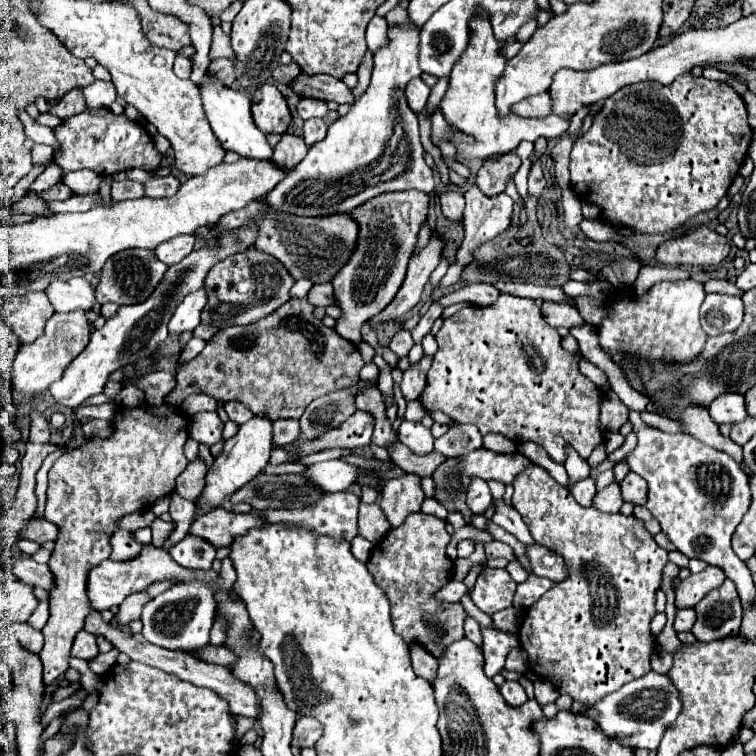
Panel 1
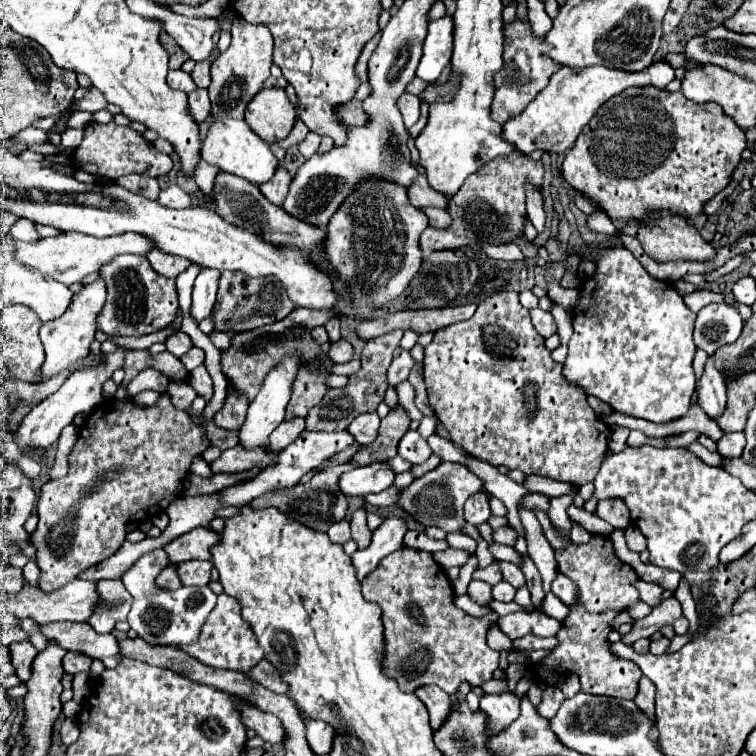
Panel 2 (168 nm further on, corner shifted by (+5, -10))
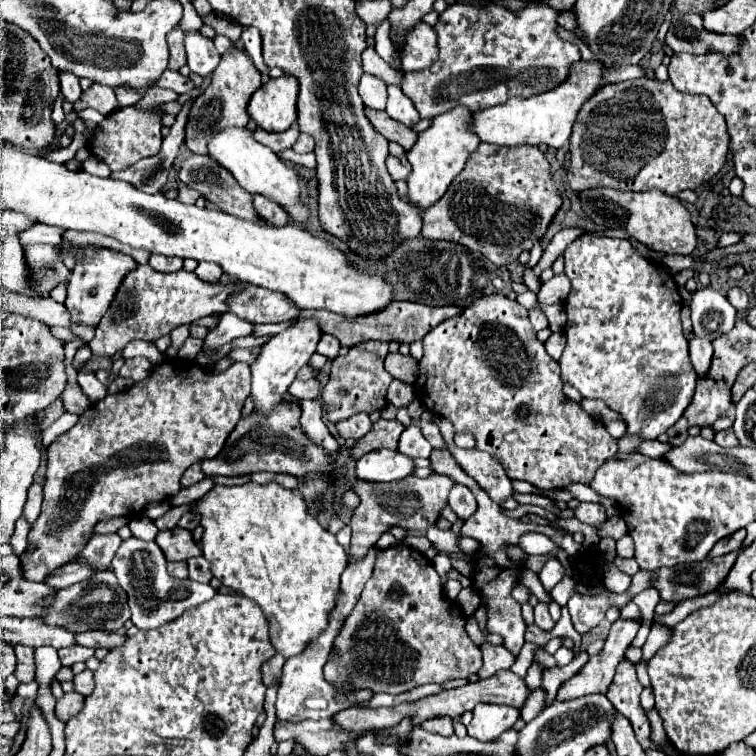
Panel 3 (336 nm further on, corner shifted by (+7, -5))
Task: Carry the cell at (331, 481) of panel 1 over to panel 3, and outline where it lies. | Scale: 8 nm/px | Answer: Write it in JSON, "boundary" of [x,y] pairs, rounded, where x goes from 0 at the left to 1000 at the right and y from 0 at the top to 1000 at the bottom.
{"boundary":[[[492,595],[471,611],[471,630],[492,638],[521,638],[545,630],[550,614],[526,595]]]}

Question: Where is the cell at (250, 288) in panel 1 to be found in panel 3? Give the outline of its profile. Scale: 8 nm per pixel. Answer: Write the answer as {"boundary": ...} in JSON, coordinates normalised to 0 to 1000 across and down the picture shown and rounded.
{"boundary":[[[325,376],[320,386],[310,389],[302,397],[302,405],[304,405],[304,413],[336,429],[384,426],[384,423],[392,423],[397,415],[397,407],[386,397],[376,394],[376,389],[349,384],[333,376]]]}

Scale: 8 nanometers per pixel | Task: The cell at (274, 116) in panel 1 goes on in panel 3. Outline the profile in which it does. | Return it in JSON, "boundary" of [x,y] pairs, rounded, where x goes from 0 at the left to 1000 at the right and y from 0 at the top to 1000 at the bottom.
{"boundary":[[[384,98],[354,106],[336,122],[328,151],[354,175],[376,175],[392,161],[394,108]]]}

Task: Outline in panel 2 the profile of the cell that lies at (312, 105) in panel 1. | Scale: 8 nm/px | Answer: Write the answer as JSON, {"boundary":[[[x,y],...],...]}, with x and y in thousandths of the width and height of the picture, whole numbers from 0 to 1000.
{"boundary":[[[392,157],[392,163],[389,163],[389,171],[384,173],[384,179],[376,184],[376,187],[370,187],[368,192],[370,194],[384,194],[384,192],[389,192],[389,189],[397,189],[402,181],[407,179],[407,168],[399,163],[399,157]]]}

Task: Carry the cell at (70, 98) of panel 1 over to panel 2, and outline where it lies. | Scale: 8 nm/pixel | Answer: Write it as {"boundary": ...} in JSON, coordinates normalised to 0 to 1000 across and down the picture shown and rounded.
{"boundary":[[[122,118],[114,128],[108,128],[106,134],[101,134],[101,136],[95,139],[95,149],[98,149],[98,147],[119,147],[119,149],[127,149],[127,147],[132,147],[132,144],[138,144],[138,142],[140,142],[138,126],[135,126],[130,118]]]}

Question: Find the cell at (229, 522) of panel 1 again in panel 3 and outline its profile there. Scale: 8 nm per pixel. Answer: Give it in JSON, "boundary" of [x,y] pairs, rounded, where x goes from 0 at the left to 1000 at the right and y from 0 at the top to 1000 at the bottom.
{"boundary":[[[238,696],[220,701],[220,704],[209,704],[206,720],[217,730],[217,735],[228,743],[230,741],[249,741],[254,735],[267,735],[267,728],[254,714],[254,706]]]}

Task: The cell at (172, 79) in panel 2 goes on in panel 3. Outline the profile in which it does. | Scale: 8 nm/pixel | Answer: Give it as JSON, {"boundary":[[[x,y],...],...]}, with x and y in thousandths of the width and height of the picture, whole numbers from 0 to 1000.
{"boundary":[[[217,93],[217,98],[206,106],[206,114],[230,119],[233,124],[246,124],[246,122],[251,122],[257,116],[251,103],[241,101],[238,95],[230,95],[230,93]]]}

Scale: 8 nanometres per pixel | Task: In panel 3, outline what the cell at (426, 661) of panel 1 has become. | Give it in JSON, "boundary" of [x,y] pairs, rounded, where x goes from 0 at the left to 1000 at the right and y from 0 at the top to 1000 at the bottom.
{"boundary":[[[593,947],[563,952],[558,958],[558,963],[566,968],[574,968],[574,971],[582,971],[582,974],[598,974],[601,971],[601,960],[598,960],[598,952]]]}

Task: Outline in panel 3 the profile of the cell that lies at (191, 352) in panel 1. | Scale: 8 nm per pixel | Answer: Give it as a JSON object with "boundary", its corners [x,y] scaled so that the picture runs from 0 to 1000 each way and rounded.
{"boundary":[[[299,413],[291,418],[291,429],[286,437],[280,437],[272,450],[270,450],[270,460],[280,460],[280,458],[291,458],[291,455],[299,455],[299,452],[307,452],[310,447],[317,447],[317,444],[331,444],[336,439],[336,429],[325,426],[323,421],[307,415],[307,413]]]}

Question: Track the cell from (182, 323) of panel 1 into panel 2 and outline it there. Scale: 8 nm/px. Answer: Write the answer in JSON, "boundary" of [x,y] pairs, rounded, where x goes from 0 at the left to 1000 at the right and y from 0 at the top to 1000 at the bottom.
{"boundary":[[[267,356],[259,366],[259,372],[257,372],[251,419],[259,427],[278,419],[278,414],[280,414],[280,406],[283,406],[283,398],[286,398],[286,382],[288,382],[288,364],[291,364],[291,358]]]}

